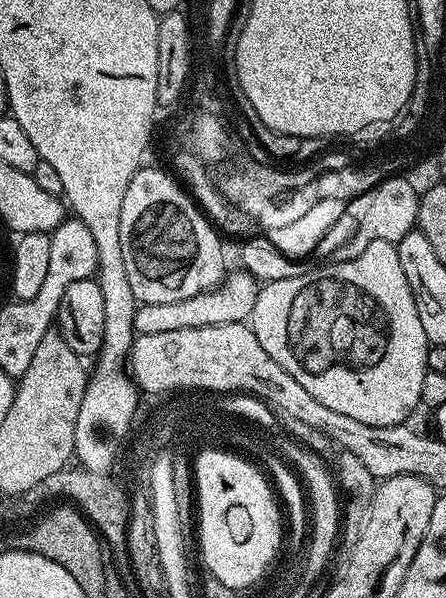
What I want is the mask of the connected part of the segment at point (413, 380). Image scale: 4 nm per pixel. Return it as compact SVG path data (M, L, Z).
M373 240L373 244L365 247L365 252L361 252L355 258L343 258L338 260L332 266L323 266L320 270L311 270L308 274L288 273L285 278L278 278L275 282L267 282L260 285L259 295L257 296L257 304L253 304L253 312L249 319L251 330L257 336L257 340L261 340L261 348L265 348L265 352L269 352L269 356L273 356L273 360L277 360L277 364L281 364L281 368L285 368L285 372L289 372L289 376L293 376L293 380L297 380L297 384L301 384L301 388L306 388L309 391L309 396L313 396L313 400L321 400L321 404L325 404L325 408L333 408L337 412L343 413L345 416L353 416L353 420L361 420L361 424L373 424L374 426L401 426L408 421L407 417L414 412L415 409L420 409L422 394L421 388L427 374L426 356L429 343L425 336L425 328L421 328L421 316L417 316L417 304L413 300L413 292L409 288L409 280L405 280L405 272L401 268L401 256L399 255L398 245L389 240Z

